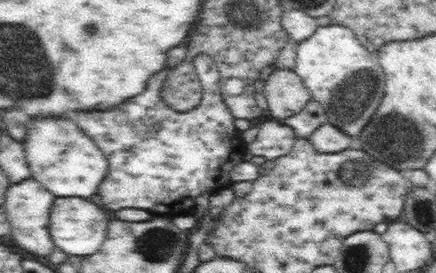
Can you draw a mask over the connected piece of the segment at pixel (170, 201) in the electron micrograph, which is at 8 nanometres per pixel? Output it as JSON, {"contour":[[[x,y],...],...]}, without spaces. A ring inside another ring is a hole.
{"contour":[[[185,45],[168,51],[166,67],[157,74],[153,74],[147,89],[132,99],[132,103],[124,103],[124,107],[120,107],[120,111],[68,113],[68,117],[78,127],[86,127],[82,131],[104,151],[110,165],[108,175],[98,191],[102,203],[106,205],[106,211],[110,211],[110,209],[120,211],[120,209],[128,207],[128,209],[144,209],[154,215],[190,216],[196,209],[196,199],[200,199],[200,195],[204,195],[204,191],[210,189],[211,193],[215,189],[232,187],[234,184],[231,171],[244,161],[244,155],[247,152],[246,143],[240,136],[241,132],[234,126],[236,117],[222,97],[219,83],[221,75],[215,59],[204,53],[191,59],[203,89],[200,104],[196,108],[190,109],[190,111],[176,111],[168,107],[161,96],[166,87],[165,79],[168,79],[168,72],[185,59],[188,59]]]}

